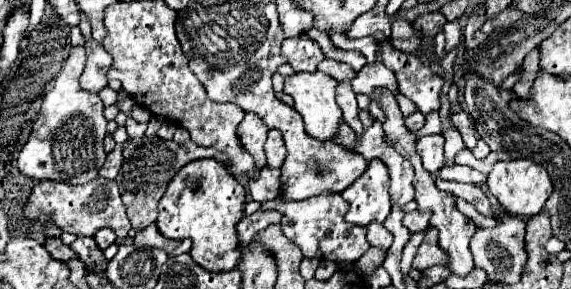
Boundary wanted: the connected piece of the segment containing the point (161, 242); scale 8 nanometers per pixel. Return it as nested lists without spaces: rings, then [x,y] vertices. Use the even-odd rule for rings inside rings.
[[[149,225],[149,227],[141,229],[141,231],[137,231],[133,239],[135,239],[137,247],[157,247],[157,249],[165,249],[167,253],[171,253],[181,243],[181,241],[167,239],[165,235],[161,235],[157,225]]]

